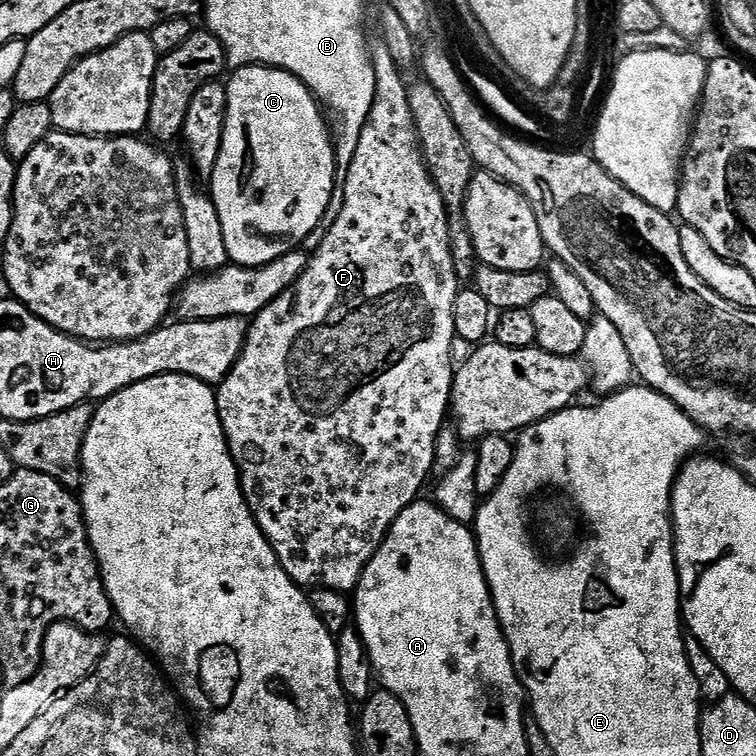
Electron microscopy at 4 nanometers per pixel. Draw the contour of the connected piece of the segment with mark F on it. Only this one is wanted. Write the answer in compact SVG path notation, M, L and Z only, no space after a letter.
M381 38L375 42L370 48L376 75L374 106L366 118L366 126L360 131L358 150L354 150L354 158L342 176L342 214L338 214L338 222L330 226L330 234L322 238L322 246L318 246L318 250L308 256L308 265L296 279L294 287L287 288L281 296L274 298L274 302L270 302L270 306L251 317L242 354L227 378L216 388L222 430L228 439L228 449L234 458L236 469L240 472L240 485L248 509L252 511L262 534L276 551L278 562L289 578L305 590L329 588L345 594L355 589L364 567L380 549L384 535L391 530L398 514L402 514L406 506L417 500L423 493L420 491L423 490L424 483L432 476L434 446L440 429L445 427L452 402L452 344L457 343L452 315L454 298L462 287L454 270L452 225L448 222L448 207L444 205L438 186L432 181L420 149L414 114L410 114L405 73L395 64L393 55L386 48L386 42Z

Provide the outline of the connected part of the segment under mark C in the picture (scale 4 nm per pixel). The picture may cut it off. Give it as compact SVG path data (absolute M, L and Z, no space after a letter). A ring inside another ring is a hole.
M249 64L231 74L233 76L229 75L226 80L228 109L222 150L214 166L210 195L218 210L218 218L224 220L222 235L226 237L229 261L241 268L261 268L263 264L299 249L304 239L322 222L338 188L336 145L334 136L328 133L325 113L317 97L297 76L280 68L266 68L263 64ZM236 207L252 208L252 220L244 220L243 214L236 212Z

